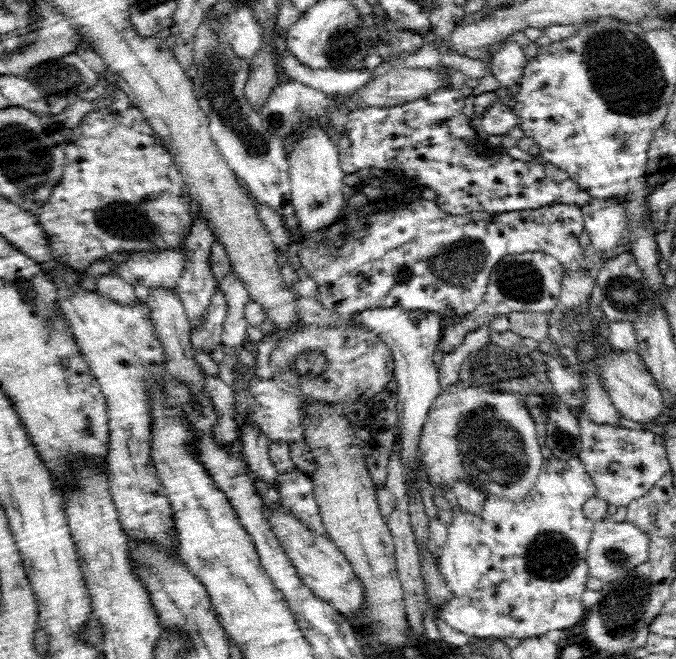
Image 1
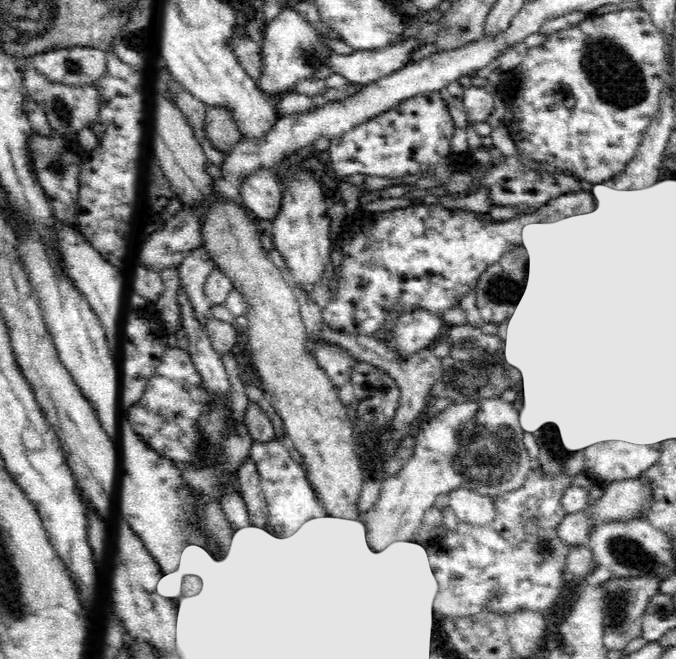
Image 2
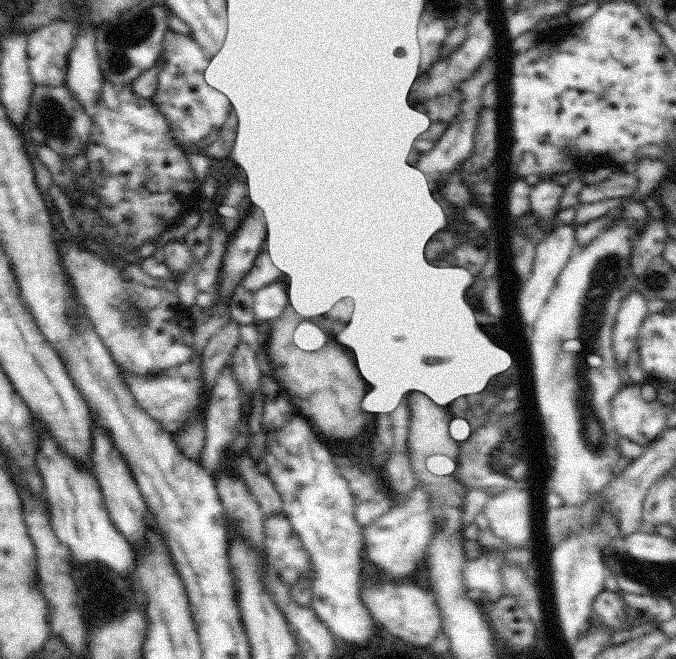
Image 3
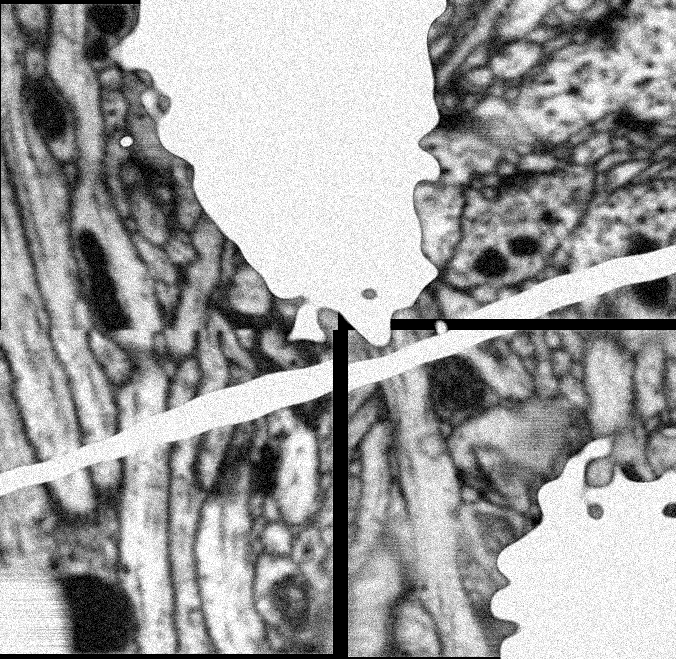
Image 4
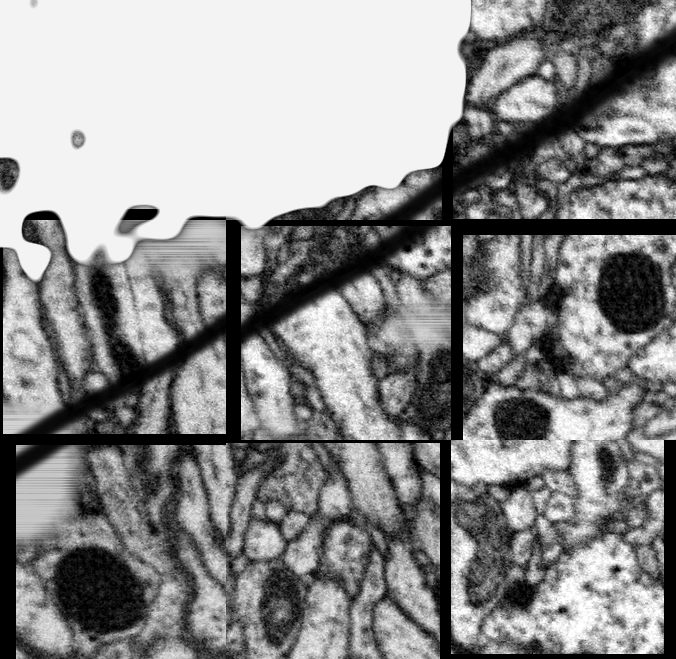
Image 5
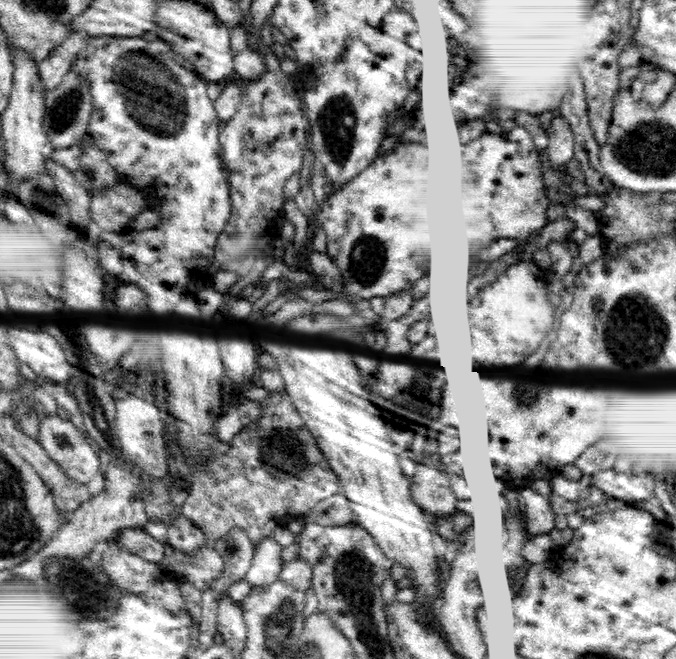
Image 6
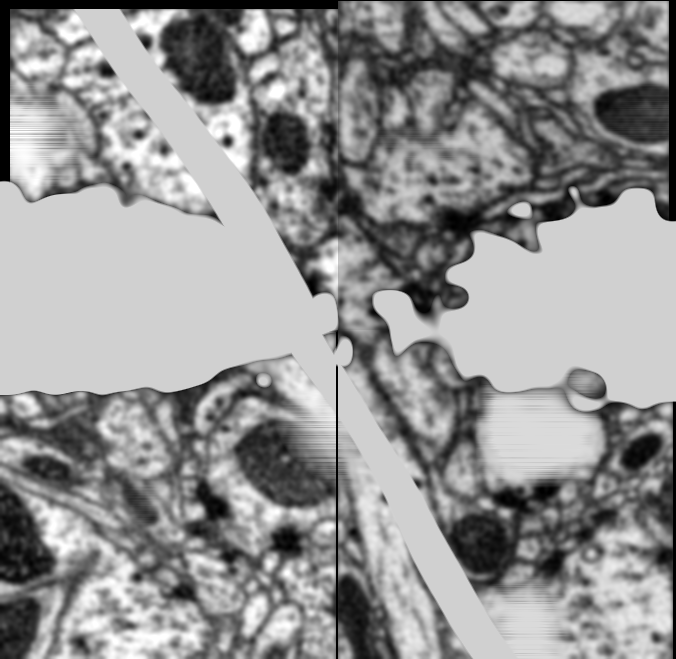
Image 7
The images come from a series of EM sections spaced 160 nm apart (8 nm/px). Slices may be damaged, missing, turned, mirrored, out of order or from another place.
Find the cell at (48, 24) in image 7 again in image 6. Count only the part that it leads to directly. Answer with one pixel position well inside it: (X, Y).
(109, 15)

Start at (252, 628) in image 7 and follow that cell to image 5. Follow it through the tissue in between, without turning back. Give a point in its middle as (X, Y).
(264, 543)

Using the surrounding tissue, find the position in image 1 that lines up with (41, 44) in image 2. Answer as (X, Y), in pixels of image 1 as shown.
(21, 54)

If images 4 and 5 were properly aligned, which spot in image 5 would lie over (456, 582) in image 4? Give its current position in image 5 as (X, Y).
(422, 569)

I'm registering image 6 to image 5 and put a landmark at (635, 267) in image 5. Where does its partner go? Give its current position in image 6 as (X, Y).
(646, 296)

